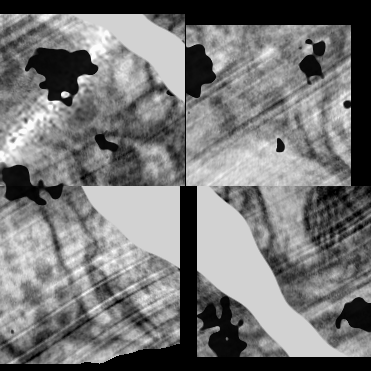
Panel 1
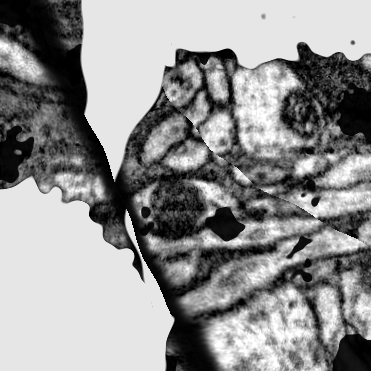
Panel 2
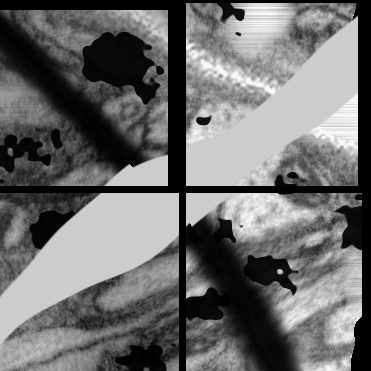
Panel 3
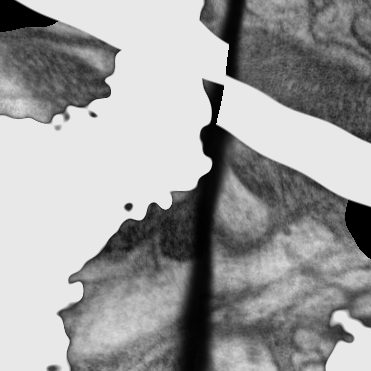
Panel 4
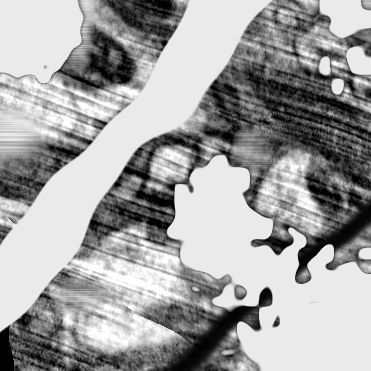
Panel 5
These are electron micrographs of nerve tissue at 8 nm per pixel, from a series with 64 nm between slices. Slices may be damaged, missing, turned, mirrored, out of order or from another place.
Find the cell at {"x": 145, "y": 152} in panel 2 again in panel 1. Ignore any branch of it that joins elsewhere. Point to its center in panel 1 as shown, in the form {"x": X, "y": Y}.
{"x": 131, "y": 81}

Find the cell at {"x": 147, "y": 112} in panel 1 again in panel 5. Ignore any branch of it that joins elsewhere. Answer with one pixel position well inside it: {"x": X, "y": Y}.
{"x": 168, "y": 170}

